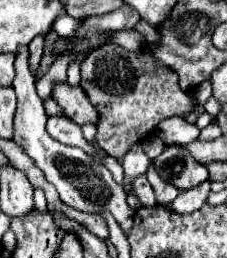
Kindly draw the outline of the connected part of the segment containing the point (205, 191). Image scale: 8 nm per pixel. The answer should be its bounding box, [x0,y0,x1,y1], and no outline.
[165,181,211,213]

